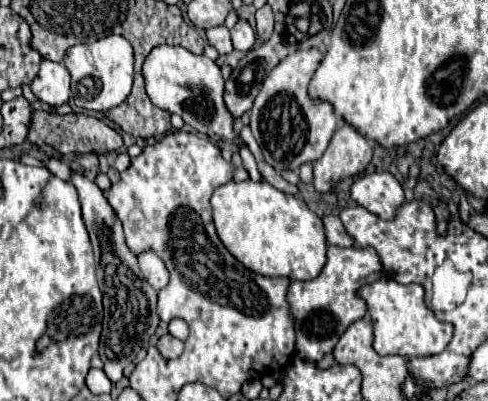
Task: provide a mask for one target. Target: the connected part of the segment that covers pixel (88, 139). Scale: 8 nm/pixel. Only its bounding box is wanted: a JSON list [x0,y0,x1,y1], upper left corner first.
[29,111,123,153]

